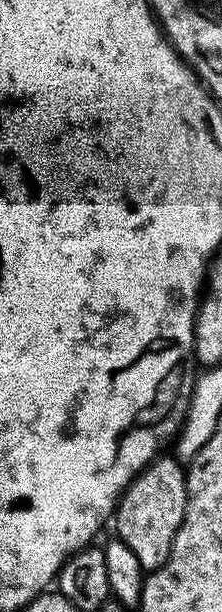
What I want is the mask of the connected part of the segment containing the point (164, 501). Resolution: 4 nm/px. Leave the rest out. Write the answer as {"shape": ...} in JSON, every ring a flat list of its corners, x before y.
{"shape":[[156,457,154,462,148,463,132,478,113,515,114,533,122,542,129,544,133,556,137,556,147,572,161,568,165,560,169,560,177,528,181,528,187,507,187,475,184,467,174,457,163,457]]}

